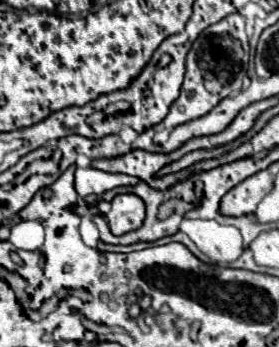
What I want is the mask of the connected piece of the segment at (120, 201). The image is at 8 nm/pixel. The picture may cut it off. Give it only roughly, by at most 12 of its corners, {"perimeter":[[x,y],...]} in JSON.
{"perimeter":[[133,193],[117,195],[105,217],[113,235],[141,227],[145,205]]}

